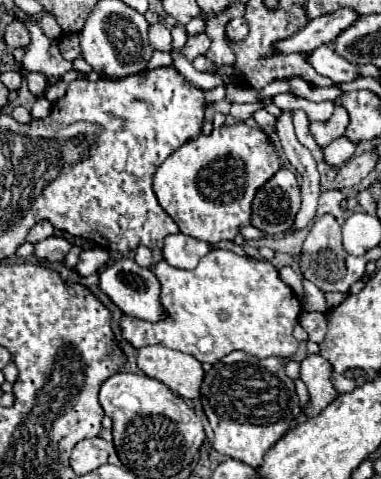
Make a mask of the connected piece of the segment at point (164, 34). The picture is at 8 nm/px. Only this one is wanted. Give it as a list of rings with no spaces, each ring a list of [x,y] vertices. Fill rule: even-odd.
[[[163,22],[149,26],[149,42],[155,50],[163,50],[163,52],[171,50],[171,32],[165,28]]]

